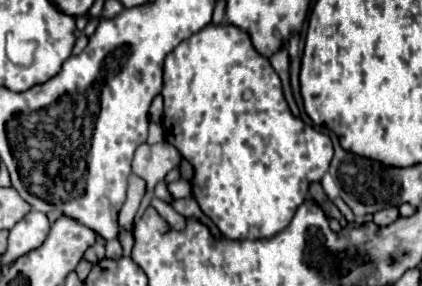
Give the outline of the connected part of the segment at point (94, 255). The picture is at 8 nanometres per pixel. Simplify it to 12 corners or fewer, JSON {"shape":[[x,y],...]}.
{"shape":[[97,240],[83,259],[96,264],[105,258],[106,242]]}

